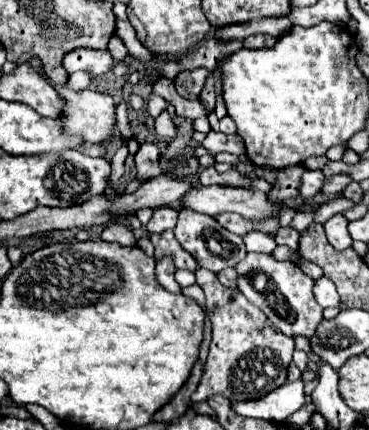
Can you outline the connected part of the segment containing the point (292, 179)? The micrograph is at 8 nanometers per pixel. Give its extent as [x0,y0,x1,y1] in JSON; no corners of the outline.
[271,166,305,204]

